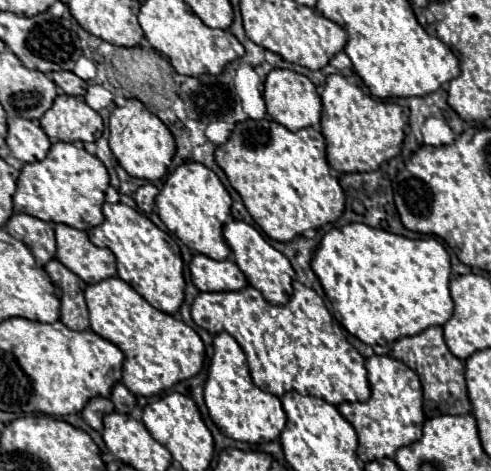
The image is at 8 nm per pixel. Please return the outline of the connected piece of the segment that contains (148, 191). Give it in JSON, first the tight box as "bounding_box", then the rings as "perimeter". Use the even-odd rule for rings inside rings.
{"bounding_box":[134,183,158,213],"perimeter":[[[148,183],[148,185],[138,187],[138,191],[134,193],[134,201],[136,201],[136,205],[138,205],[140,211],[150,213],[150,211],[154,209],[154,199],[156,199],[156,195],[158,195],[158,189]]]}

